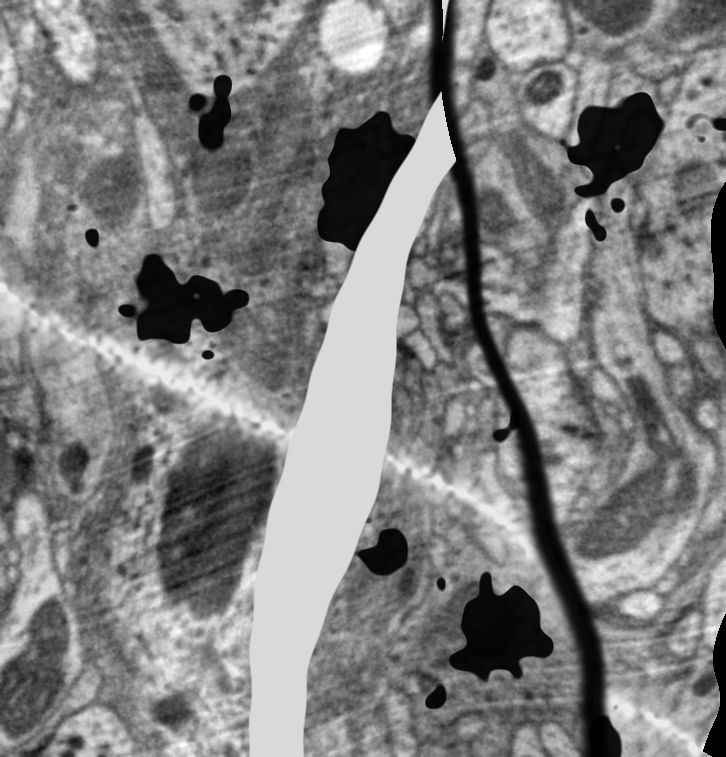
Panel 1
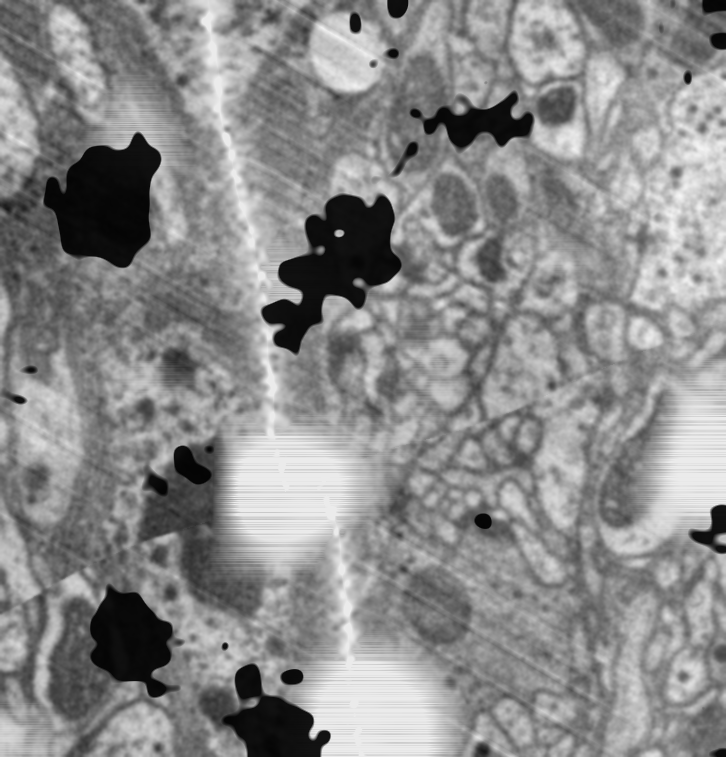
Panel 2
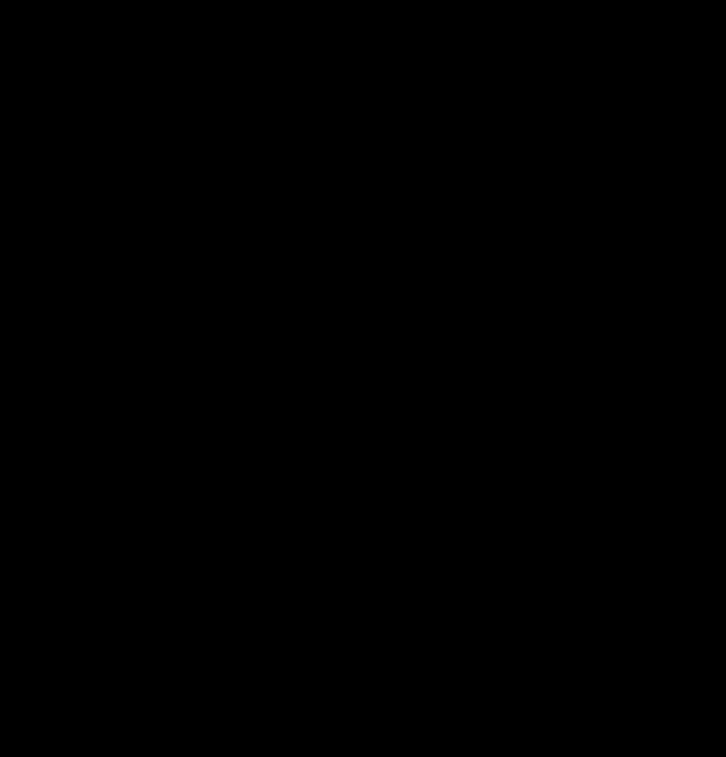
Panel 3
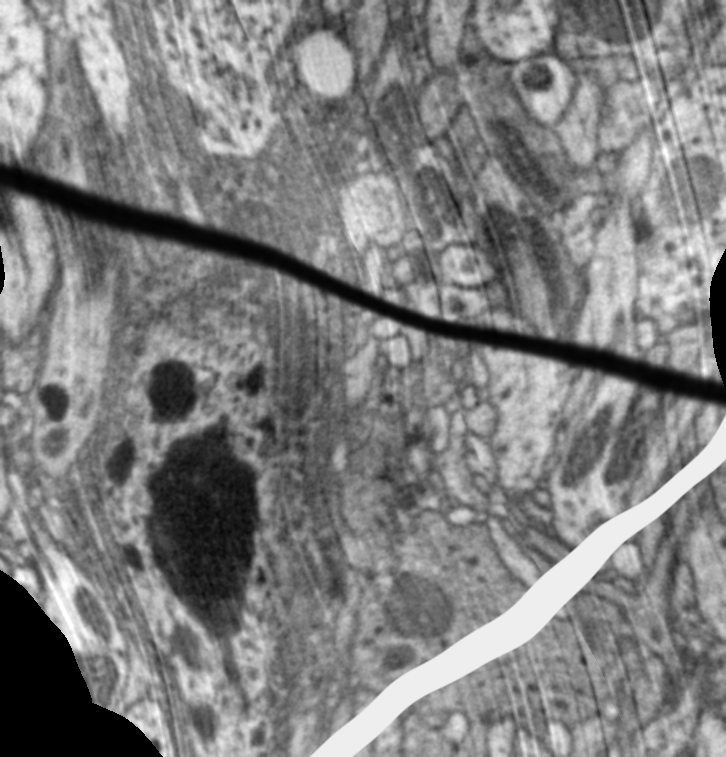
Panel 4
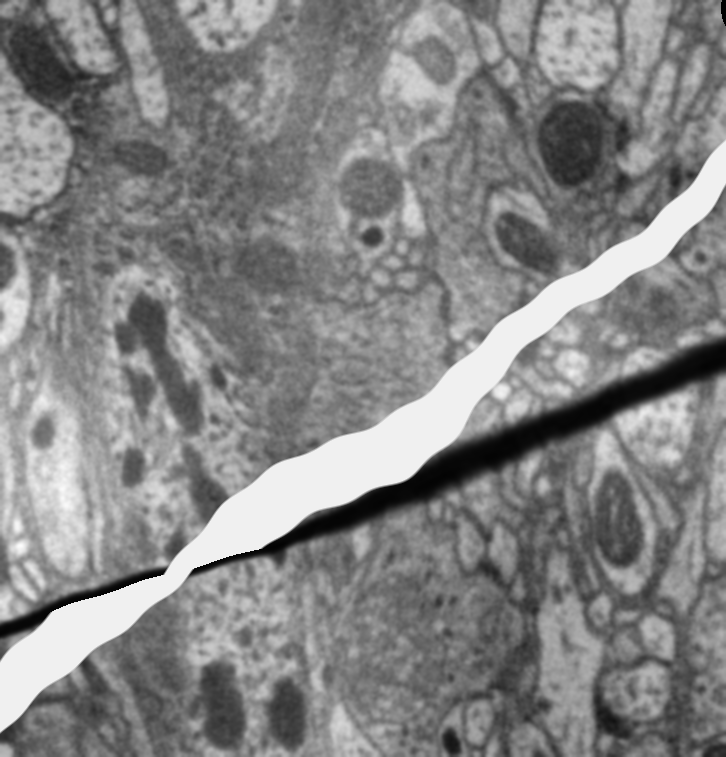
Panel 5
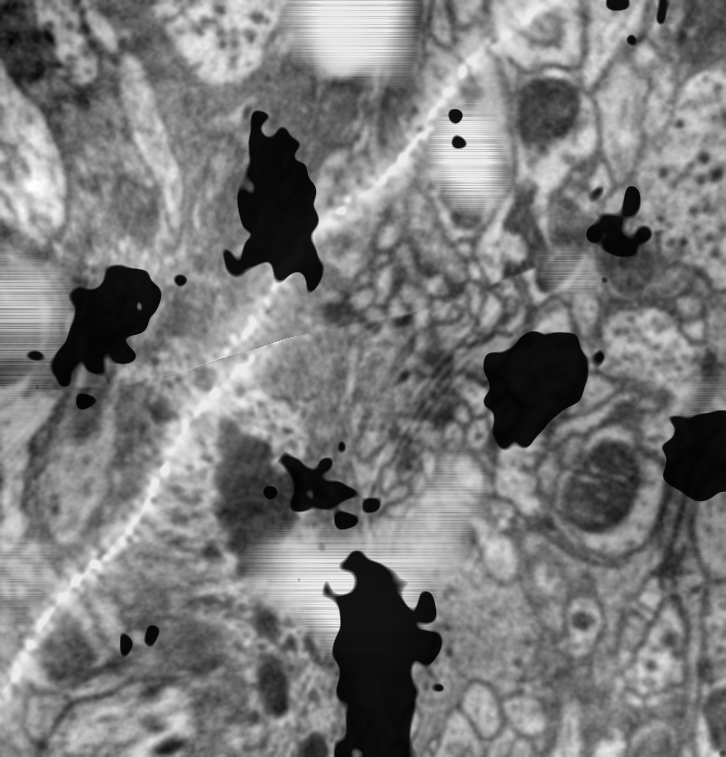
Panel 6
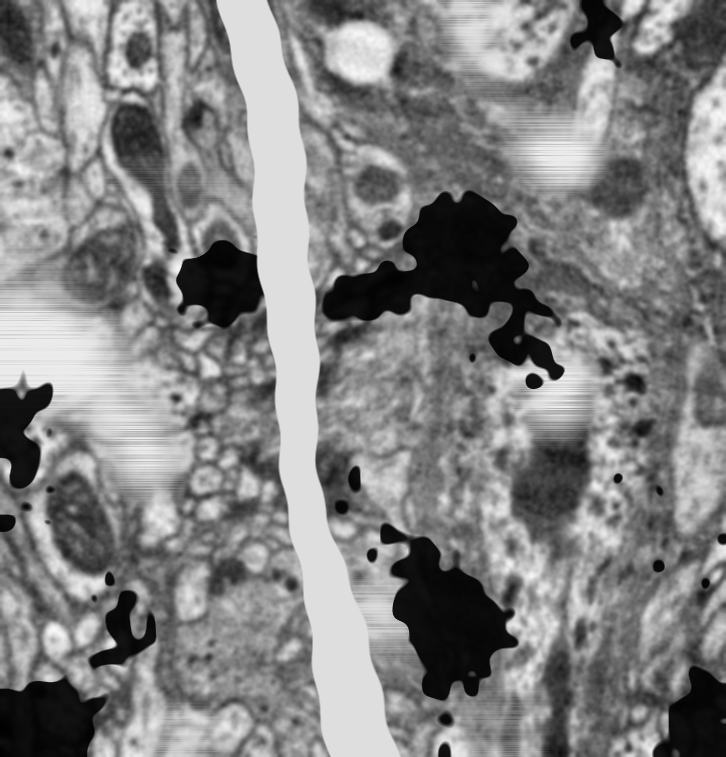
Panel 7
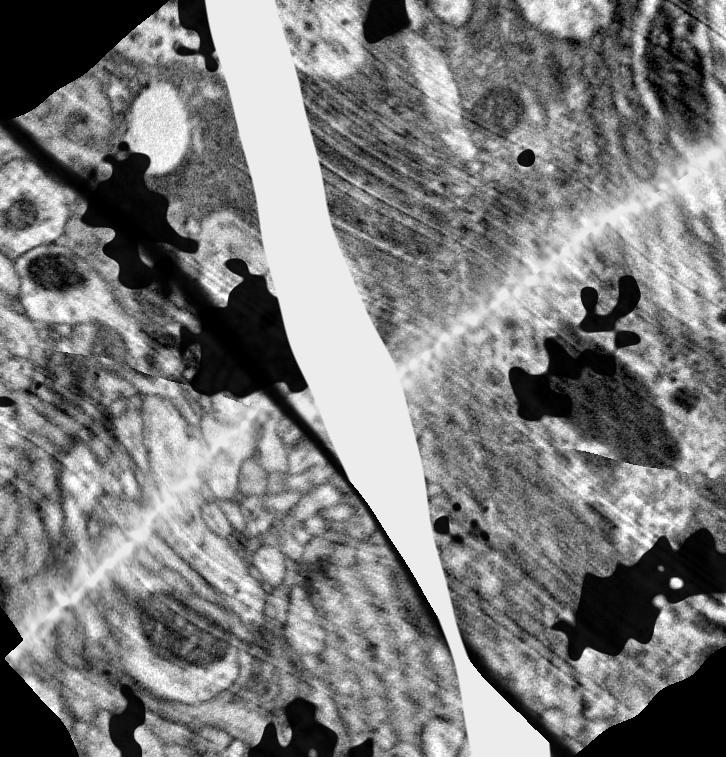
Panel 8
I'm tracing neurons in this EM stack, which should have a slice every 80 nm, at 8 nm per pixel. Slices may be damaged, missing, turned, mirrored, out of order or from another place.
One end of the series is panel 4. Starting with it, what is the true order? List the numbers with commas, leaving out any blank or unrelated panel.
4, 1, 2, 8, 6, 7, 5

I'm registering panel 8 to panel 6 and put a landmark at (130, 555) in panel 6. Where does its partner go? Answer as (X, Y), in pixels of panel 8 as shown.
(719, 396)

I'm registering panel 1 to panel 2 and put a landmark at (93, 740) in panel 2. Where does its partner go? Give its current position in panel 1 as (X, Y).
(42, 747)

